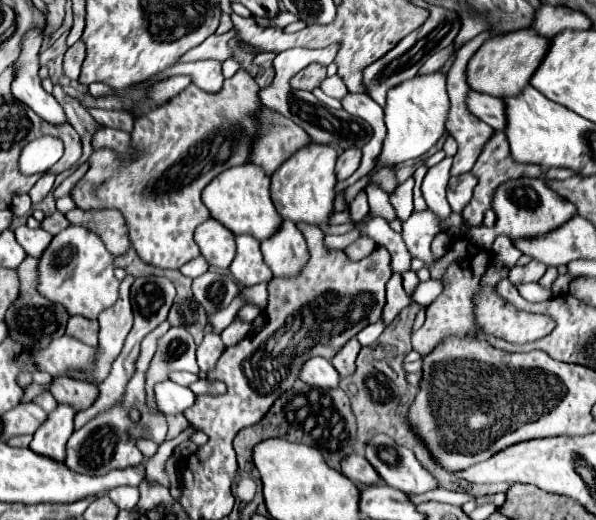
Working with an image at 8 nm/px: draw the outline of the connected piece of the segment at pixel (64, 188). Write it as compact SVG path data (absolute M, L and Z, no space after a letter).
M84 163L84 165L80 165L80 167L70 175L70 177L66 177L66 179L64 179L56 189L54 189L54 199L60 199L60 197L68 195L68 193L70 193L70 189L74 187L74 183L76 183L84 173L86 173L86 163Z

